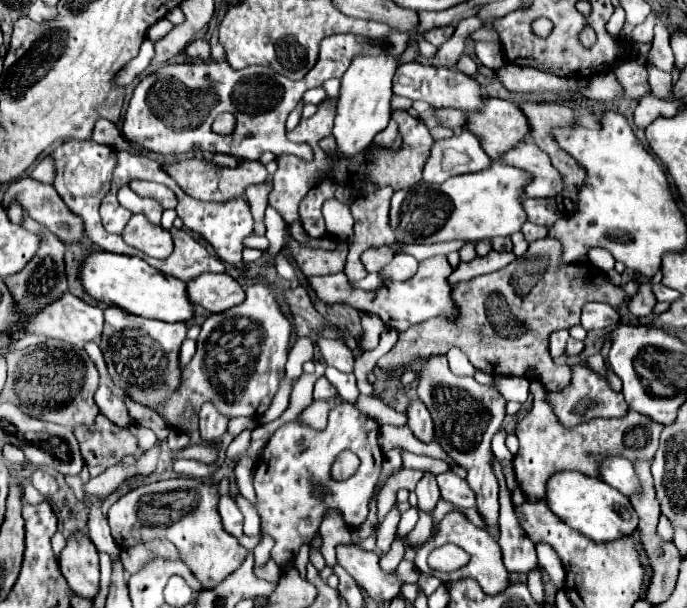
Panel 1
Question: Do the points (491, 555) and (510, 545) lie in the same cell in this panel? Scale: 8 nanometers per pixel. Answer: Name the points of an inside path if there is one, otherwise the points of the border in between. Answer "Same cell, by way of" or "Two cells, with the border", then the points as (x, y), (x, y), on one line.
Two cells, with the border (496, 536), (502, 552), (503, 564), (505, 565), (505, 568), (508, 570), (508, 573)

